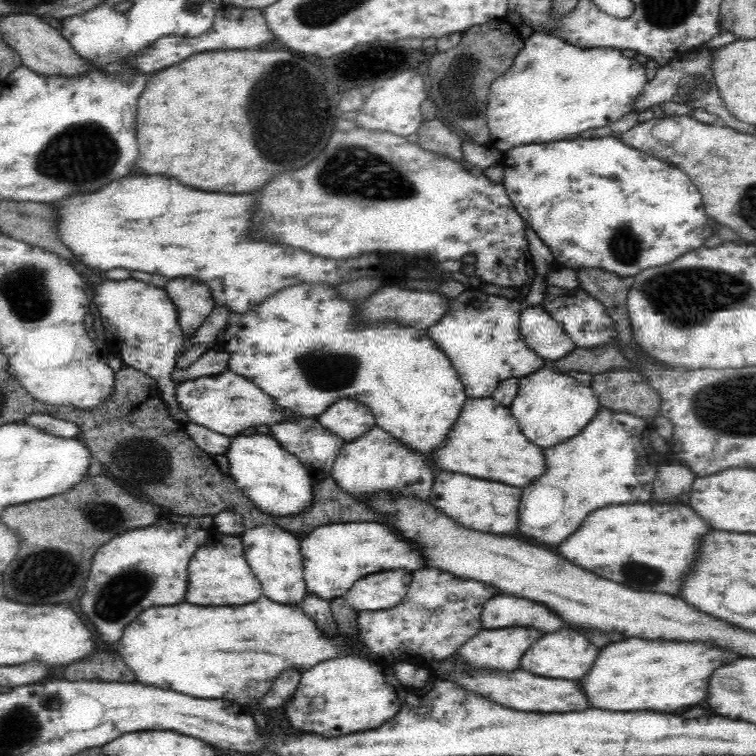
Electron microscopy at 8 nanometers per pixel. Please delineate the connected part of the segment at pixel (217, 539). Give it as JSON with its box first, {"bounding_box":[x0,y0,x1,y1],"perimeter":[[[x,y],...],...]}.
{"bounding_box":[186,530,264,606],"perimeter":[[[210,530],[208,542],[200,546],[200,550],[192,556],[188,572],[188,594],[186,602],[196,606],[244,606],[264,596],[260,580],[252,574],[246,562],[242,538],[224,536],[216,530]]]}

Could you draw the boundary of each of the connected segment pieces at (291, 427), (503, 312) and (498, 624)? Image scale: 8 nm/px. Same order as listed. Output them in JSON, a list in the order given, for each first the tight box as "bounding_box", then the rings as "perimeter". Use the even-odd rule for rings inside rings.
[{"bounding_box":[270,416,346,480],"perimeter":[[[316,416],[310,418],[292,418],[288,422],[278,422],[270,428],[270,436],[280,442],[284,450],[300,458],[302,466],[310,472],[314,480],[324,480],[330,476],[330,464],[334,464],[336,454],[344,448],[346,442],[342,442],[340,436],[334,436],[326,432],[326,428],[318,422]],[[320,436],[322,440],[322,454],[324,456],[314,456],[312,440]],[[332,460],[332,462],[330,462]]]},{"bounding_box":[428,288,548,398],"perimeter":[[[480,288],[462,292],[452,302],[452,310],[436,326],[428,328],[436,348],[452,360],[468,398],[492,398],[500,382],[536,374],[548,364],[526,346],[526,340],[520,334],[520,310],[520,300],[490,296]]]},{"bounding_box":[480,596,572,634],"perimeter":[[[492,596],[482,606],[480,622],[484,630],[500,630],[500,628],[514,628],[514,626],[528,626],[536,628],[542,634],[550,634],[556,630],[572,630],[572,626],[566,626],[552,614],[546,606],[540,606],[538,602],[528,602],[526,598],[514,598],[514,596]]]}]

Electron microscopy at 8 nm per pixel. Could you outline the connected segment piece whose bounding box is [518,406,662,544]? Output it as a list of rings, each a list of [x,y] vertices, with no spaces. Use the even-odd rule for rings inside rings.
[[[598,408],[598,414],[594,420],[584,426],[576,438],[570,438],[566,442],[560,442],[558,446],[552,446],[550,450],[544,450],[544,474],[530,482],[522,490],[522,500],[518,506],[518,530],[544,544],[560,544],[568,538],[568,534],[574,534],[584,518],[600,508],[606,506],[626,506],[626,504],[648,504],[652,502],[654,492],[654,478],[660,466],[660,454],[650,444],[650,430],[652,418],[636,418],[628,412],[612,412],[606,408]]]

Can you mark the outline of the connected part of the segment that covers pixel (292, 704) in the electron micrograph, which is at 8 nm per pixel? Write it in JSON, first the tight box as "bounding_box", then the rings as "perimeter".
{"bounding_box":[286,656,406,738],"perimeter":[[[352,656],[334,658],[334,660],[320,662],[302,674],[298,692],[288,702],[286,716],[296,730],[318,732],[318,738],[342,738],[348,734],[364,734],[364,730],[378,728],[380,724],[390,720],[400,710],[400,706],[404,706],[404,698],[406,698],[404,694],[406,694],[406,688],[398,682],[392,668],[384,668],[374,662],[352,658]]]}

